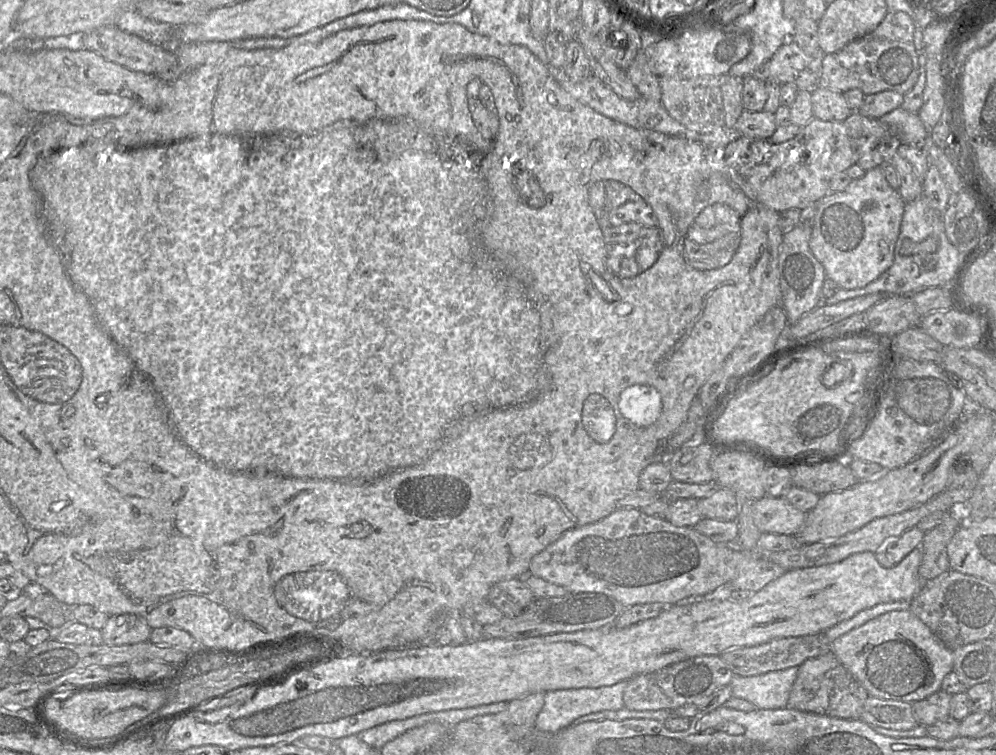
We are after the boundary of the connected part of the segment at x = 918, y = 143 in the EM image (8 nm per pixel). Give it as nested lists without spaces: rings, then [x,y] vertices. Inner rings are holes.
[[[902,107],[885,114],[879,121],[886,125],[899,143],[925,149],[929,144],[929,133],[918,113],[911,113]]]

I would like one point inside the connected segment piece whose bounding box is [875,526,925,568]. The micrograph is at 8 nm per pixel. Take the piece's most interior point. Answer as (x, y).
(897, 548)

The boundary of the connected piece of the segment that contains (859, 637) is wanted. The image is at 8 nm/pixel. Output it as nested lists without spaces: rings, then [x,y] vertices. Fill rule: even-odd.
[[[910,609],[890,611],[847,632],[832,642],[831,651],[869,696],[910,704],[940,691],[943,678],[953,671],[953,650],[946,647]]]

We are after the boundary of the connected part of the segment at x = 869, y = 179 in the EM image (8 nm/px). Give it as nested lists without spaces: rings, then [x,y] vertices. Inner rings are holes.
[[[876,167],[870,169],[869,171],[866,171],[863,177],[852,180],[851,183],[845,188],[845,190],[840,192],[830,192],[828,195],[822,198],[816,204],[816,214],[812,226],[812,234],[809,241],[809,246],[813,255],[824,267],[826,277],[834,281],[840,289],[853,290],[867,286],[869,283],[876,280],[888,268],[890,268],[894,261],[894,248],[900,232],[900,225],[902,221],[904,207],[905,202],[899,195],[898,191],[890,187],[890,185],[885,179],[881,167]],[[866,201],[872,201],[872,206],[869,211],[864,210],[864,203]]]

